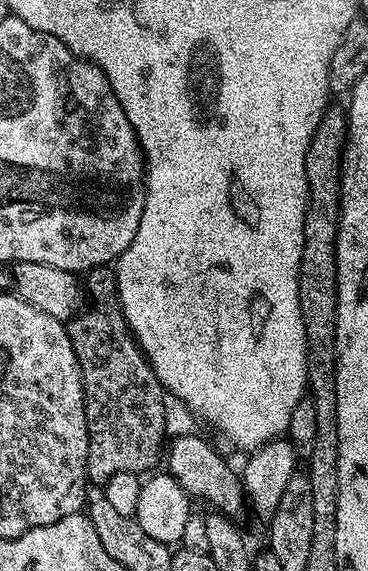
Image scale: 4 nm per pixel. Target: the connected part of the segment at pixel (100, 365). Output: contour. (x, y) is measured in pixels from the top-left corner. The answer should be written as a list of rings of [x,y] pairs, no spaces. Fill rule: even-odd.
[[[92,327],[70,341],[80,366],[84,409],[88,422],[88,477],[107,480],[115,471],[144,473],[152,463],[152,450],[164,431],[166,392],[153,373],[148,358],[129,333],[94,335]]]

